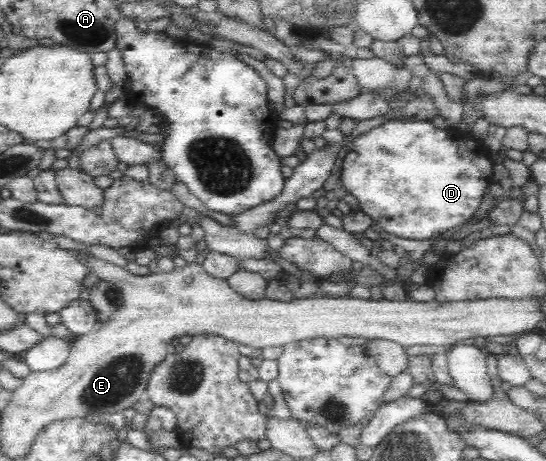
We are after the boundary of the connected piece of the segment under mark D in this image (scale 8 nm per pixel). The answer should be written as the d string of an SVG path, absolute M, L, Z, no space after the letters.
M388 121L359 135L354 140L352 150L343 158L343 168L339 171L339 174L341 174L339 181L343 183L347 193L351 193L357 198L361 211L368 214L373 222L377 223L385 232L401 238L409 238L409 240L429 240L439 234L448 232L453 227L463 225L473 217L473 214L479 210L483 194L491 184L494 165L495 162L493 158L489 158L489 154L486 154L483 143L471 133L453 128L437 128L429 121Z

